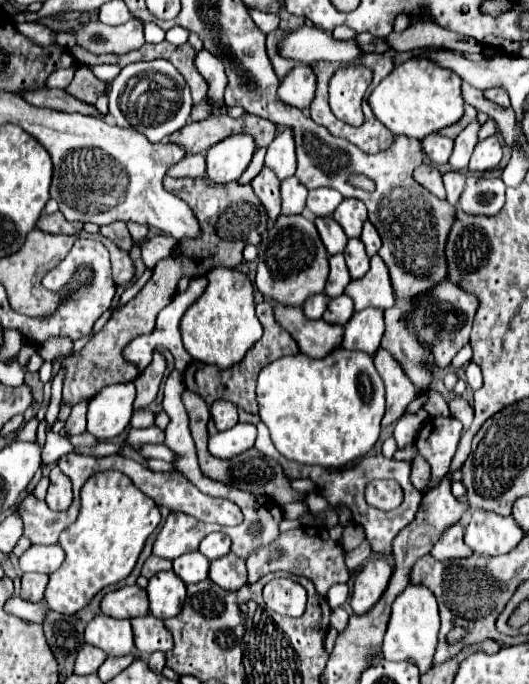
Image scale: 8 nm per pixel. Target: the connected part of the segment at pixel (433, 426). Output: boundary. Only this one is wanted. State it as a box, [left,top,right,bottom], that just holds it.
[416,417,462,477]

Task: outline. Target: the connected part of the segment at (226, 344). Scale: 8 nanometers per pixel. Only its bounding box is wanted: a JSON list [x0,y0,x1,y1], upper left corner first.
[180,267,262,369]

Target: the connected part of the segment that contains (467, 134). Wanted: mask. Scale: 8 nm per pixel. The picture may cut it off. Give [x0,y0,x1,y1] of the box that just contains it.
[448,121,480,171]

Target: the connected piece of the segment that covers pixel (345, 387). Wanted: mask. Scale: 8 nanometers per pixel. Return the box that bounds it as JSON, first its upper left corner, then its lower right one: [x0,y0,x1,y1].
[258,349,384,469]

